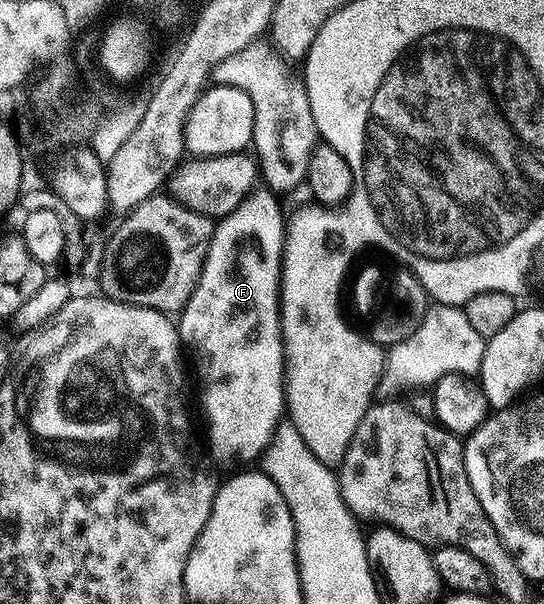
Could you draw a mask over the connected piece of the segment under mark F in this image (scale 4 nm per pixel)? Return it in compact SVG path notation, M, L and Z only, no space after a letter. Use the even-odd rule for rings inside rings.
M265 187L255 188L249 193L228 216L221 218L214 226L212 243L208 247L206 262L198 280L196 291L188 299L180 316L177 318L178 340L183 346L190 348L194 356L194 373L198 376L198 385L202 389L210 389L210 433L214 436L214 449L222 457L230 461L254 461L261 458L262 453L270 445L280 422L284 417L286 407L286 349L282 345L282 250L284 248L284 217L278 206L279 198Z

